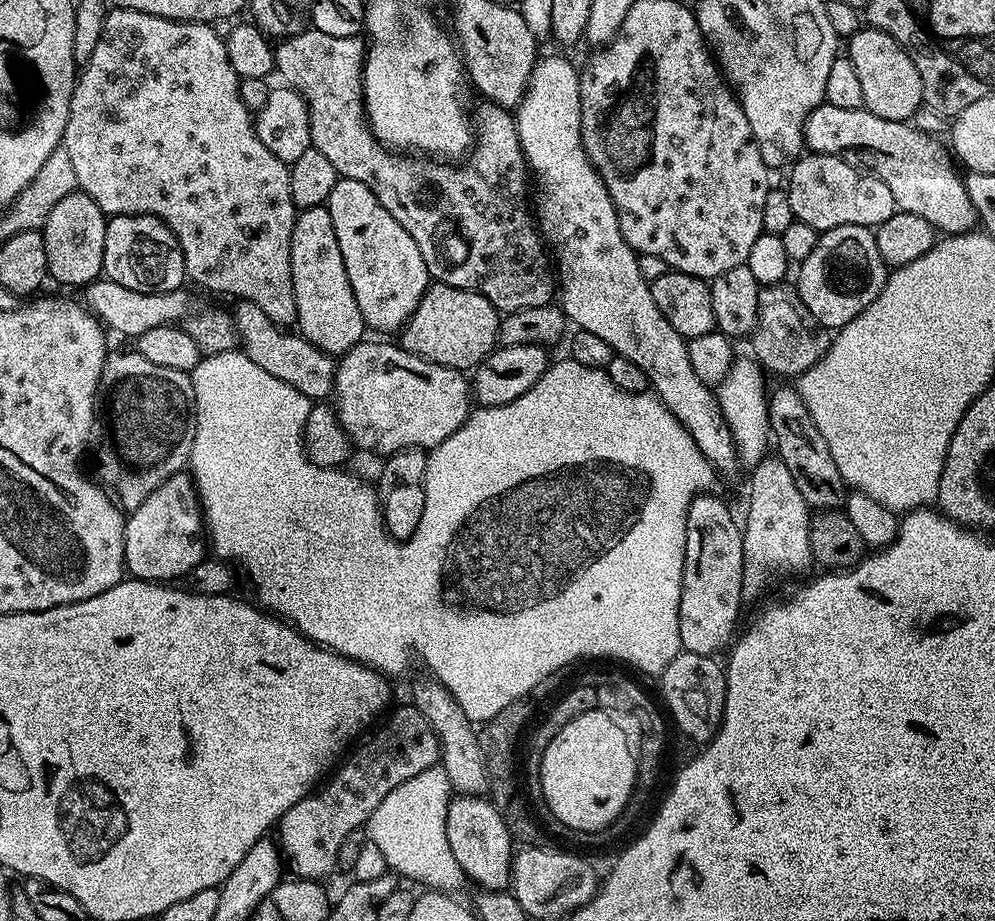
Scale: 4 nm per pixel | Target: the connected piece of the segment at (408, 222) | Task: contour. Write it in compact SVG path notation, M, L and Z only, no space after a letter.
M309 26L298 34L281 39L274 51L275 71L278 76L280 72L284 79L281 81L293 88L308 107L312 147L333 164L337 177L370 186L374 198L378 198L378 202L390 210L390 218L394 218L394 222L398 222L398 226L402 226L402 230L414 238L422 254L422 262L426 262L428 275L435 283L482 294L501 314L553 303L558 284L546 245L530 211L528 163L524 160L516 121L509 109L500 108L493 102L482 103L476 116L474 112L474 147L467 157L468 164L455 168L452 162L401 154L384 147L377 140L364 114L366 44L360 36L334 38Z

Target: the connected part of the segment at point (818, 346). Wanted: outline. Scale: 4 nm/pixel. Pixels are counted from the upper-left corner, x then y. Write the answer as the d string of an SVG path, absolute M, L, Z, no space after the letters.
M791 283L765 284L758 294L758 320L750 337L751 355L757 364L769 373L799 378L810 366L814 366L832 345L833 333L822 327L818 318L806 310L800 293Z

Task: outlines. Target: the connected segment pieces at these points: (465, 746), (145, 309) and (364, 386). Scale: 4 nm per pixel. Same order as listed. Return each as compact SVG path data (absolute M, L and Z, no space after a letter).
M435 678L420 680L412 688L411 707L417 708L440 740L440 766L446 770L446 776L455 793L459 795L484 796L488 791L486 758L479 745L477 729L473 721L466 718L462 706L454 698L452 691Z
M97 278L83 289L82 300L109 333L117 332L120 336L135 338L146 334L146 330L154 330L156 326L179 325L187 320L194 311L194 305L186 289L181 286L169 292L139 292L127 286L118 286L118 282L113 280Z
M365 338L343 356L336 365L334 407L342 430L357 449L365 448L379 458L387 458L404 448L437 448L454 434L469 418L474 408L470 380L461 369L447 368L426 358L407 352L399 343L383 344L383 339Z

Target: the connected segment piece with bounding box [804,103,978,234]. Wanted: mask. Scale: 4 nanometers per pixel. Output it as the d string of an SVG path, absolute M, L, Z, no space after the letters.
M822 103L812 111L810 118L806 118L804 127L804 143L809 153L837 156L886 182L890 194L894 194L897 209L926 218L926 222L933 224L937 233L967 234L977 227L976 211L970 202L970 194L966 194L961 175L957 175L952 166L949 149L945 145L944 149L940 142L937 137L918 131L911 123L902 120L890 122L886 118L878 118L878 114L870 114L865 107L858 110L841 110L838 106Z

